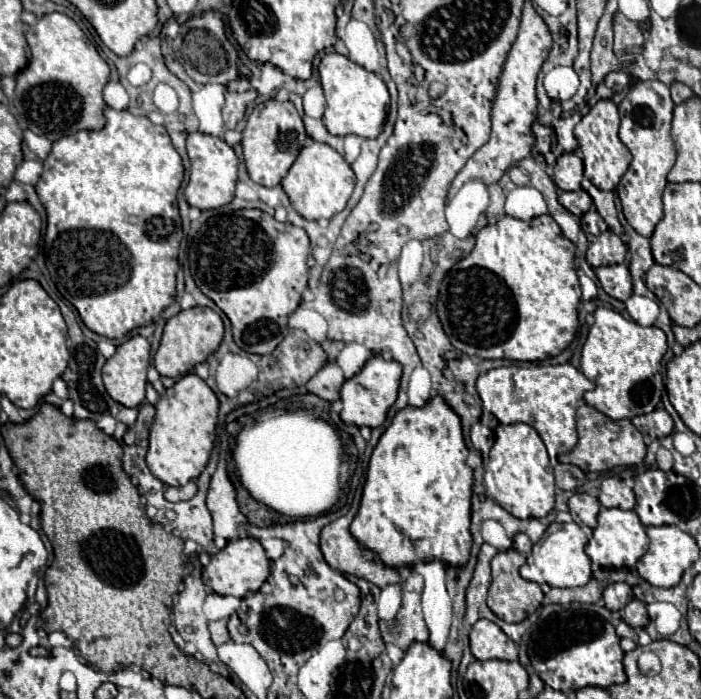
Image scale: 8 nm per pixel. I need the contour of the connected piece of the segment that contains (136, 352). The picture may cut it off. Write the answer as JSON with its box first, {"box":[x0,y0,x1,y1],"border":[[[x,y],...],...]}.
{"box":[103,336,149,408],"border":[[[133,336],[123,342],[115,356],[103,366],[103,384],[109,396],[127,406],[137,408],[145,400],[147,366],[149,366],[149,342],[143,336]]]}

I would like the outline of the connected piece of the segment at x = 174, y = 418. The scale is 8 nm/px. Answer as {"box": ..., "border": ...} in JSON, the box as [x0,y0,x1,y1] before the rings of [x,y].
{"box":[147,374,219,486],"border":[[[185,374],[155,404],[157,414],[151,426],[147,466],[167,486],[183,486],[195,480],[209,462],[215,442],[219,400],[197,374]]]}

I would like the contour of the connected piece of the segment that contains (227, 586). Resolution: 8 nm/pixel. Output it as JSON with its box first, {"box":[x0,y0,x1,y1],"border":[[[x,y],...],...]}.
{"box":[203,538,271,598],"border":[[[257,538],[229,540],[223,550],[211,556],[209,566],[203,570],[203,580],[217,594],[231,594],[243,598],[247,592],[257,592],[261,588],[261,584],[269,576],[269,564],[271,562],[265,554],[265,548]]]}

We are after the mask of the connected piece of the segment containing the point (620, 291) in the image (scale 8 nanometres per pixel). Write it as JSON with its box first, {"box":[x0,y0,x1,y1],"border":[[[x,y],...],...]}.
{"box":[595,264,633,302],"border":[[[615,264],[615,266],[601,266],[595,270],[603,290],[625,302],[631,294],[633,294],[633,282],[631,282],[631,274],[629,274],[629,268],[625,264]]]}

